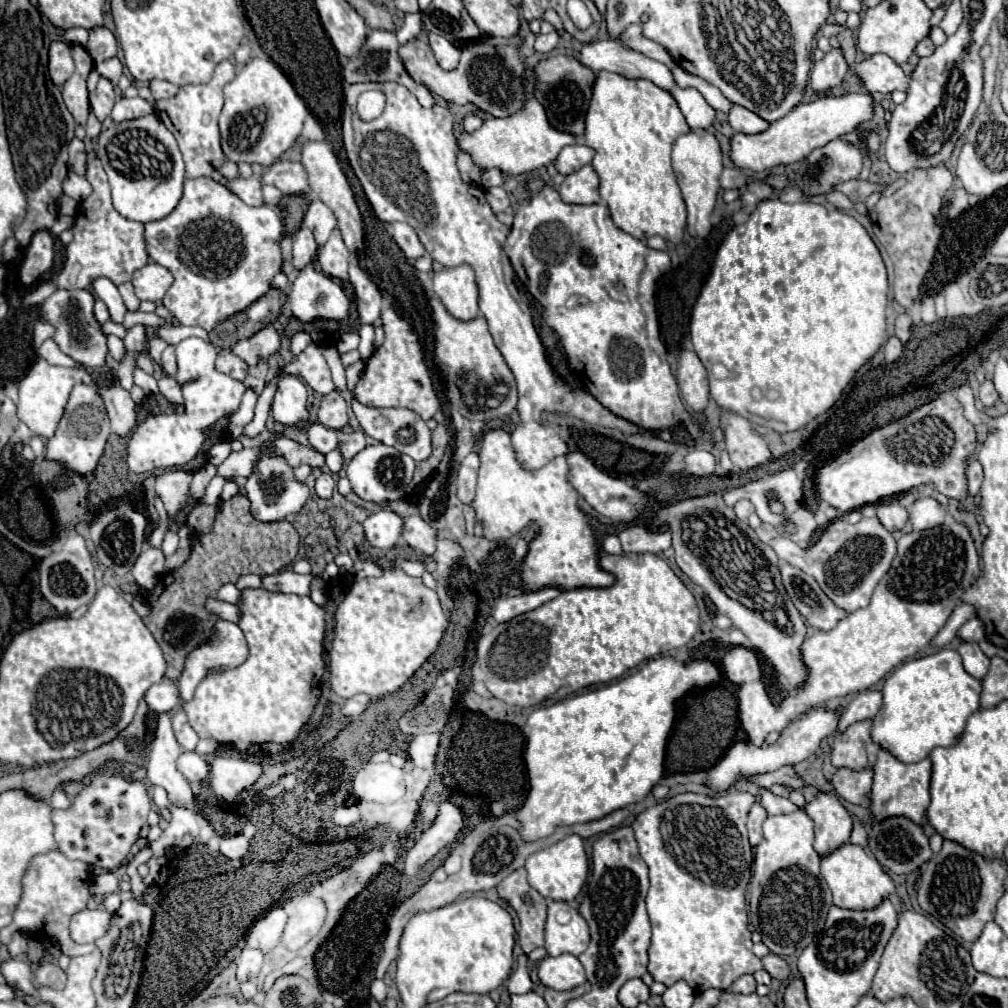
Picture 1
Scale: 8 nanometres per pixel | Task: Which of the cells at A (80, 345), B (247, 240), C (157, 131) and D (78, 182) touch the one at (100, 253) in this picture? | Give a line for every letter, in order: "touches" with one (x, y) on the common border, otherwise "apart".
A: touches (73, 289)
B: touches (145, 243)
C: touches (110, 195)
D: touches (91, 188)

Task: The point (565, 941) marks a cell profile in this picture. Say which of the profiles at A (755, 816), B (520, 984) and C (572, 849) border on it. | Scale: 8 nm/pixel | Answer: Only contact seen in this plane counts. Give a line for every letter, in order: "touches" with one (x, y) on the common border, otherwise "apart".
A: apart
B: apart
C: touches (559, 900)

